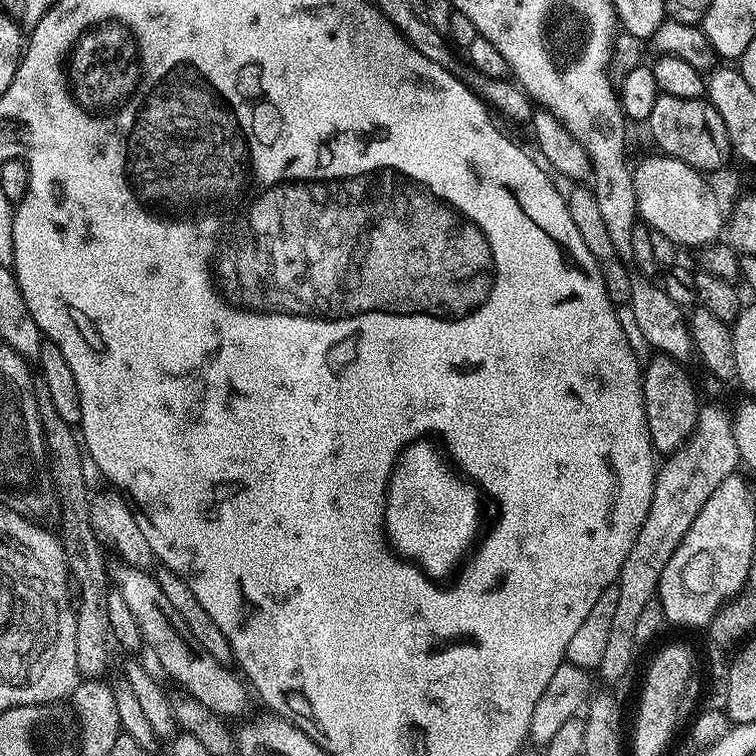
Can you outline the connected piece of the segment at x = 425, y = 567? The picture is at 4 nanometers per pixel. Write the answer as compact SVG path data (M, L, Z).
M428 438L413 440L396 459L392 476L388 479L388 490L384 494L384 530L389 545L397 556L416 565L425 576L440 582L443 581L443 576L451 577L461 567L462 561L477 543L476 531L480 528L482 493L479 487L461 475L450 463L449 457L439 447L436 449L431 442L433 443Z

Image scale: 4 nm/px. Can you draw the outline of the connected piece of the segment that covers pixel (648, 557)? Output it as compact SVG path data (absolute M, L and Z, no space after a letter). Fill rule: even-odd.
M701 407L696 425L688 438L675 451L667 453L668 460L656 469L656 481L652 491L650 510L646 522L638 530L634 542L629 544L626 562L620 568L618 581L618 602L614 606L614 622L610 622L610 635L606 641L606 651L598 669L608 680L620 680L632 668L632 651L638 648L634 629L642 609L657 595L662 570L670 562L670 554L678 550L690 522L698 518L706 498L718 490L718 482L733 475L741 467L738 446L734 442L732 424L728 414L718 408Z

